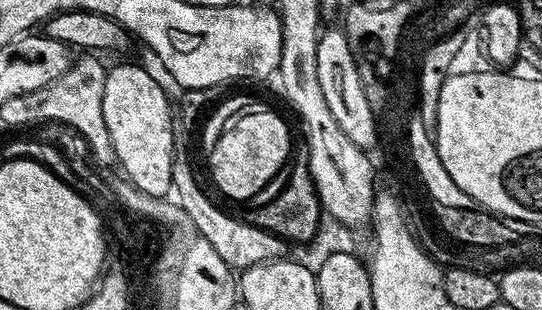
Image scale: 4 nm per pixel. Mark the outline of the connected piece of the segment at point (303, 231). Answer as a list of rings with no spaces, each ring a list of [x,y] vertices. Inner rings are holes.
[[[299,119],[288,120],[288,135],[292,137],[292,150],[288,157],[287,166],[278,170],[258,194],[239,205],[238,216],[243,223],[253,224],[264,228],[267,232],[274,232],[285,241],[312,240],[320,228],[322,205],[320,195],[316,192],[316,184],[308,169],[308,144],[304,140],[304,125]]]

